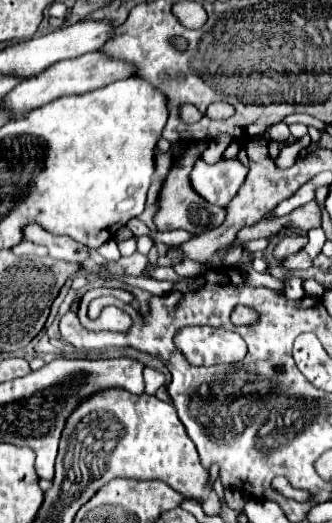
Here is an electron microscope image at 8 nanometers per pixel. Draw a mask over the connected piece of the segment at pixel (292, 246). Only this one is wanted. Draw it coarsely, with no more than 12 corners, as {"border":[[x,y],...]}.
{"border":[[305,235],[283,237],[273,257],[285,257],[301,251],[307,245]]}

